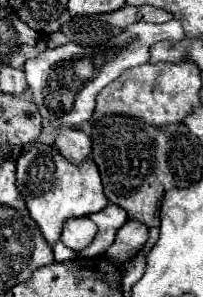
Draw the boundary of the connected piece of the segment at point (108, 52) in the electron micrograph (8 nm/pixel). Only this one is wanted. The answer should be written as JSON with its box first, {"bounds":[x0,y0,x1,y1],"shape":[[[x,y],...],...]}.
{"bounds":[24,18,184,128],"shape":[[[172,18],[164,24],[148,24],[148,22],[136,22],[124,28],[122,34],[114,36],[110,42],[102,46],[78,46],[74,42],[68,42],[64,46],[44,50],[38,54],[38,58],[28,60],[24,66],[28,88],[32,90],[34,104],[38,106],[38,112],[42,114],[46,124],[52,124],[54,128],[78,128],[82,122],[88,122],[94,112],[96,96],[102,88],[106,88],[110,82],[120,78],[126,70],[136,68],[140,64],[146,64],[150,54],[150,46],[162,40],[178,42],[184,38],[184,28],[180,18]]]}

